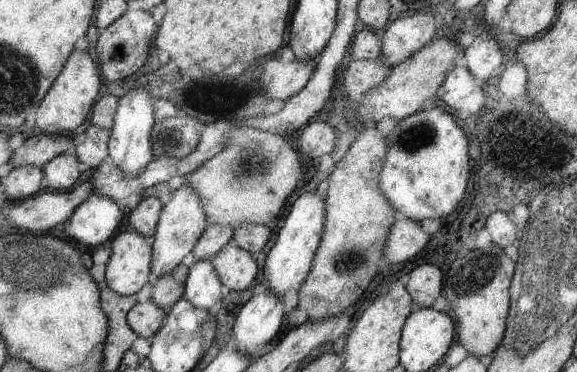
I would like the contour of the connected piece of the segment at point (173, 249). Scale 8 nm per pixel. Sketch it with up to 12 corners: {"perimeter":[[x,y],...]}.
{"perimeter":[[188,184],[161,209],[153,278],[173,273],[208,227]]}

